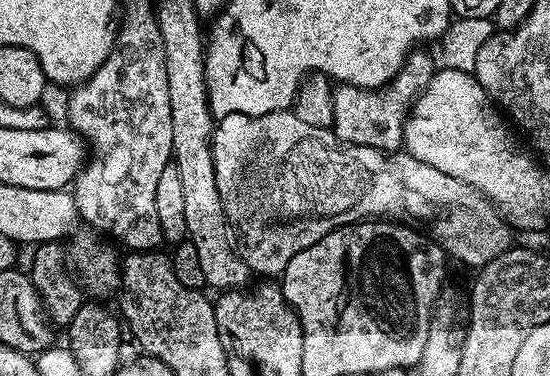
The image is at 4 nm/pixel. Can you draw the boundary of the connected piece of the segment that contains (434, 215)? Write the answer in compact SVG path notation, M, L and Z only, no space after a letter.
M292 110L272 111L266 115L231 113L227 117L217 119L213 128L211 146L213 148L213 164L215 165L215 181L219 185L219 197L223 201L225 217L236 230L238 227L245 234L245 251L243 247L245 264L249 267L250 272L257 274L258 271L261 277L280 276L286 265L291 261L291 257L295 257L295 253L315 245L323 236L331 234L338 227L347 227L351 223L369 221L374 217L384 217L389 221L412 221L414 224L426 223L430 227L428 230L431 232L432 238L440 243L441 249L446 256L453 258L454 255L459 262L466 263L467 266L473 267L472 269L486 267L492 259L497 259L500 255L506 254L507 248L510 246L509 235L505 232L507 223L502 212L494 204L490 203L489 198L478 193L471 185L467 185L467 181L459 181L459 177L450 177L449 174L443 173L440 169L435 169L435 165L427 165L407 153L388 155L385 152L388 150L377 145L346 143L343 146L341 140L337 138L332 129L307 125L307 121L299 121L299 117L295 117Z

